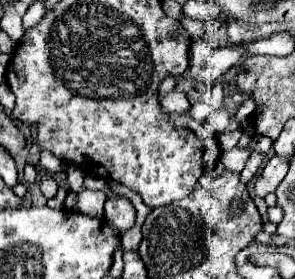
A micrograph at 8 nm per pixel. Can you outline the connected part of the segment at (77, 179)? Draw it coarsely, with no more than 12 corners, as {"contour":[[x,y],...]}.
{"contour":[[68,166],[68,186],[82,192],[82,176],[74,166]]}

